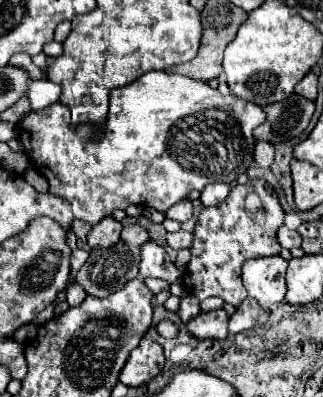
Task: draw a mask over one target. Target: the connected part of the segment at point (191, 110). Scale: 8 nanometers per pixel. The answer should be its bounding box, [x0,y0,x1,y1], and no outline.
[18,71,266,225]

